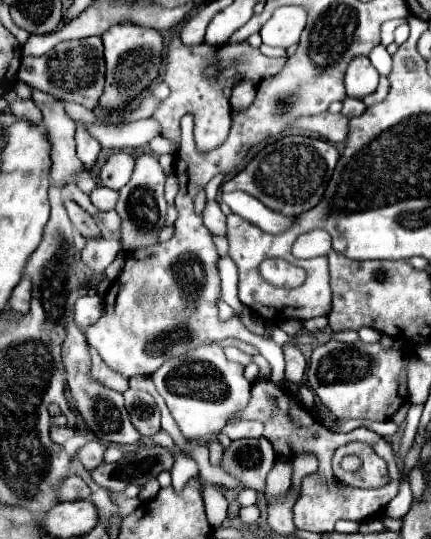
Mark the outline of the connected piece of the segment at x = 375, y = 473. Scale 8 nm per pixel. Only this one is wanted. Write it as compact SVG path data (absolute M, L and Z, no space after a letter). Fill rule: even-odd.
M349 442L337 448L333 456L333 472L341 482L347 482L349 486L355 486L355 488L377 488L389 482L385 460L377 456L371 450L371 446L365 446L365 442ZM345 456L359 456L363 462L361 468L357 472L345 472L341 468L341 460Z

